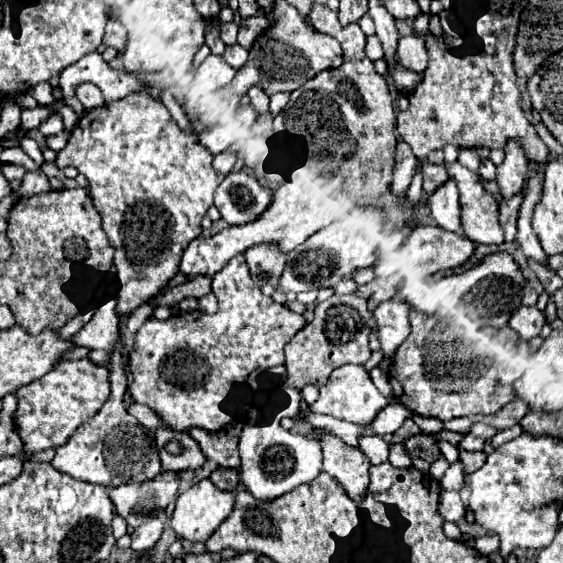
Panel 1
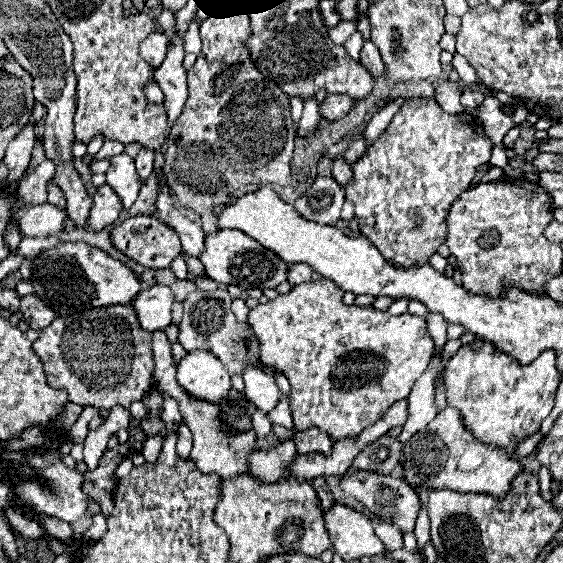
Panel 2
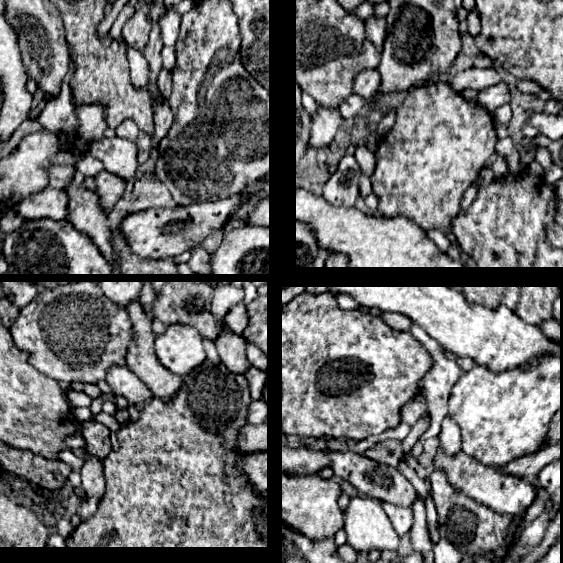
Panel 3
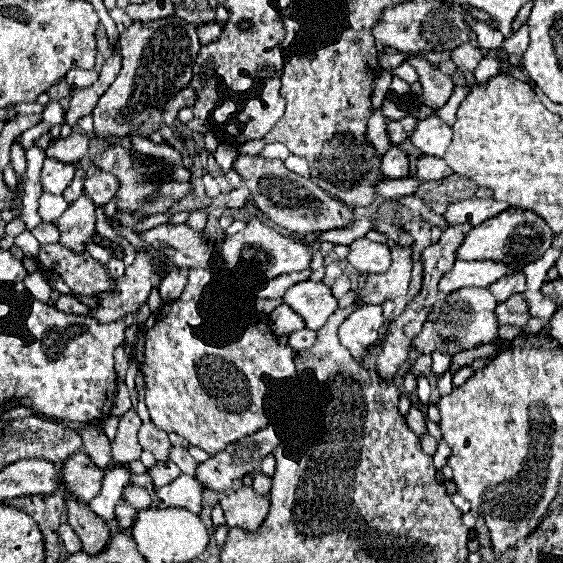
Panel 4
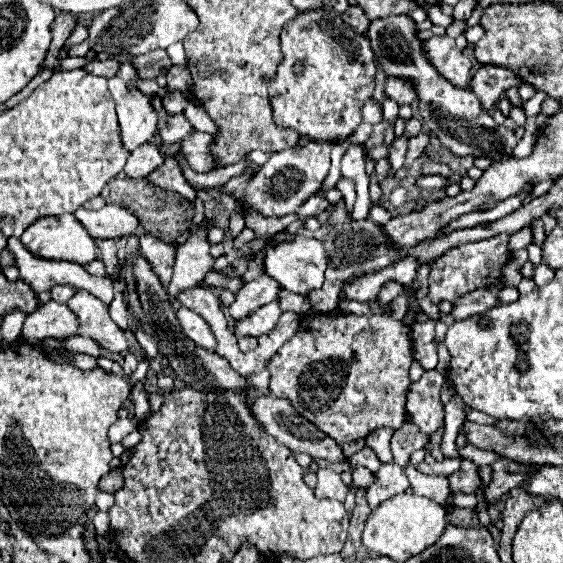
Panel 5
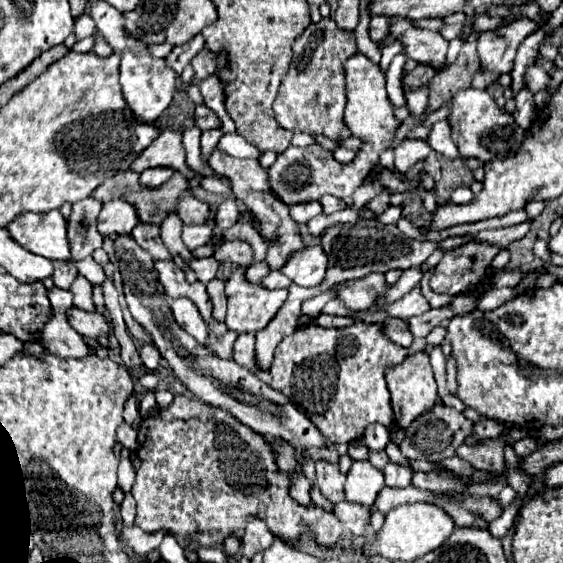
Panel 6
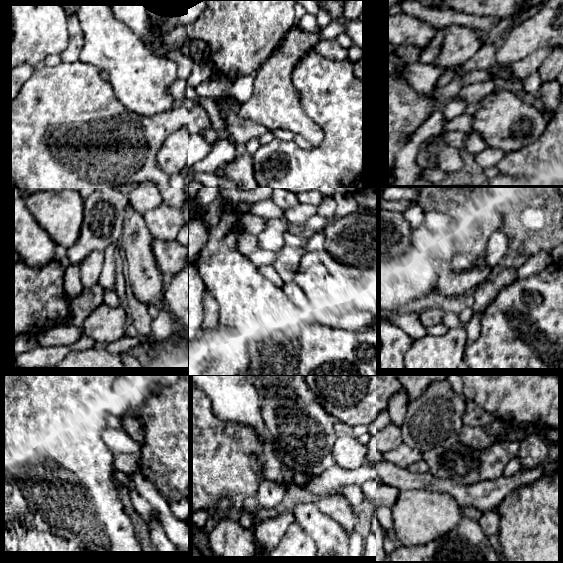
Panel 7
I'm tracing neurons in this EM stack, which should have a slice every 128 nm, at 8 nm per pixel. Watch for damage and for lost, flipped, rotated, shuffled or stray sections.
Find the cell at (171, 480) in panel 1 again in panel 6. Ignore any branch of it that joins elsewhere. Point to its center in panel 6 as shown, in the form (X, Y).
(220, 383)

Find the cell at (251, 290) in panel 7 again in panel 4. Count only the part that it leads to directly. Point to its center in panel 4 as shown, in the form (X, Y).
(284, 321)

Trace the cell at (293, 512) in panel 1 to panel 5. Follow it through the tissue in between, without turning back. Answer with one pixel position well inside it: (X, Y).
(330, 485)

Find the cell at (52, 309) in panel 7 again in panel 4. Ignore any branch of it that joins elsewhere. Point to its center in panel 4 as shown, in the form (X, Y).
(562, 296)

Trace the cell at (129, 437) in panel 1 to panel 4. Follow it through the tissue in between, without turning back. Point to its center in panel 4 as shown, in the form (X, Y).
(24, 477)

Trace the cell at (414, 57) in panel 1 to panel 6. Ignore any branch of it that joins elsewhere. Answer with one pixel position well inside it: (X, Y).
(176, 7)

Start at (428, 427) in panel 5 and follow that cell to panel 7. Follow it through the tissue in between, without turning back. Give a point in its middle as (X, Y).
(429, 359)

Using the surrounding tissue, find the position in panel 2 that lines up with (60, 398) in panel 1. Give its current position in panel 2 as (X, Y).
(502, 394)

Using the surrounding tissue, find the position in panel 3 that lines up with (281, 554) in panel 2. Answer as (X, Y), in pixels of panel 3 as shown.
(288, 548)

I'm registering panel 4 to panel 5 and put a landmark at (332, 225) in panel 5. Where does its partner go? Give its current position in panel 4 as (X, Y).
(223, 218)

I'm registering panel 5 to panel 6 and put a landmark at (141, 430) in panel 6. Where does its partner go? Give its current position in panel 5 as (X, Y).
(132, 428)

